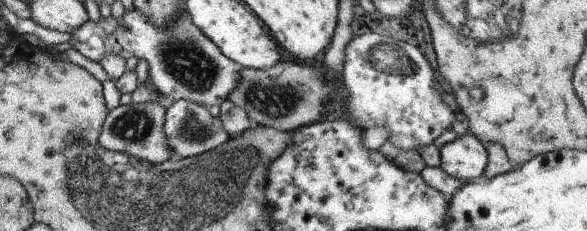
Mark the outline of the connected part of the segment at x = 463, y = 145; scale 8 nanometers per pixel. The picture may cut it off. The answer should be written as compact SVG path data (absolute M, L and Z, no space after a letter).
M472 133L458 136L444 144L440 151L440 167L464 182L478 180L484 175L488 162L487 148Z

